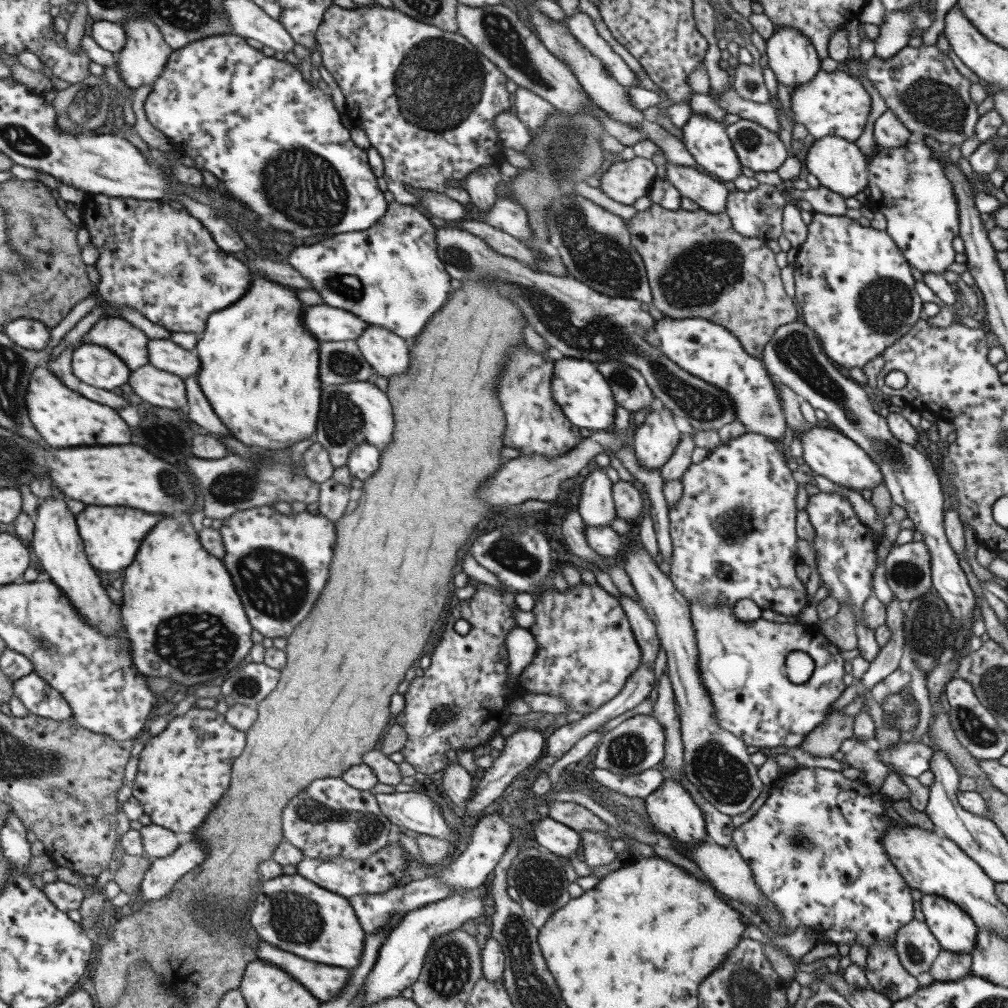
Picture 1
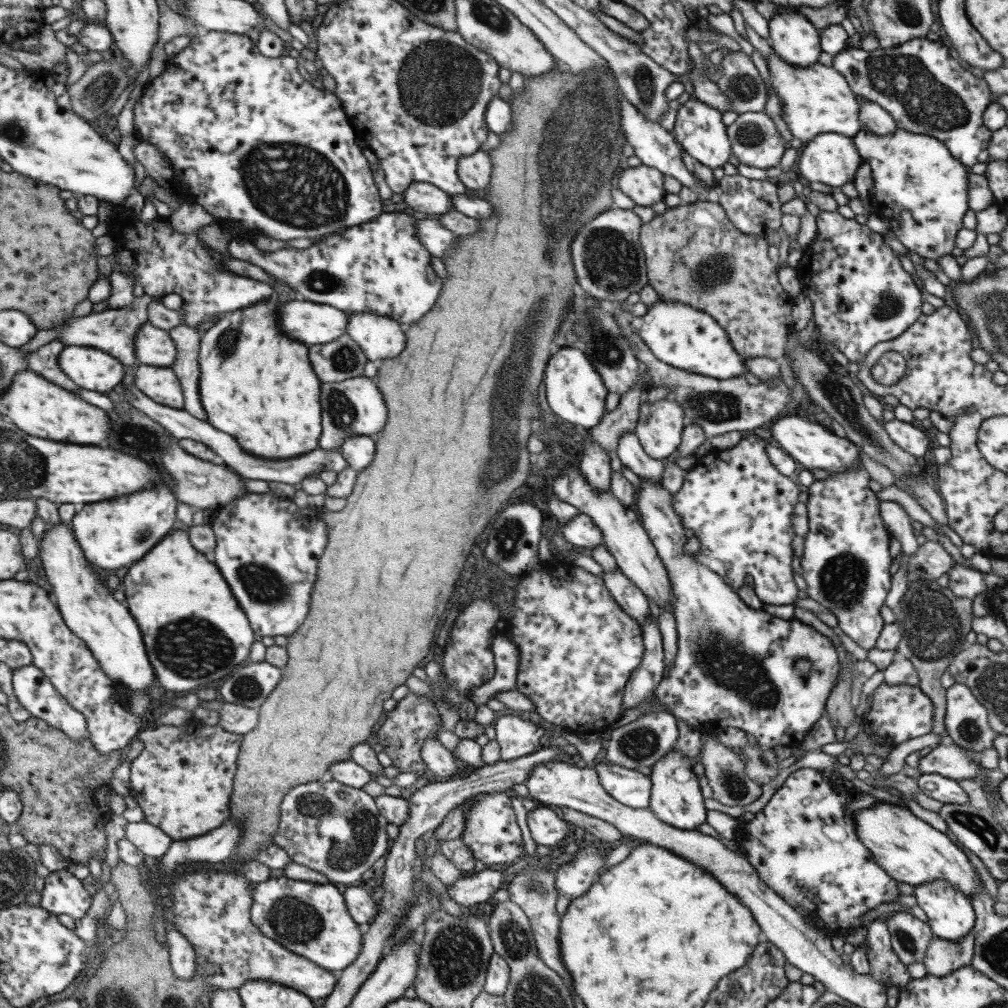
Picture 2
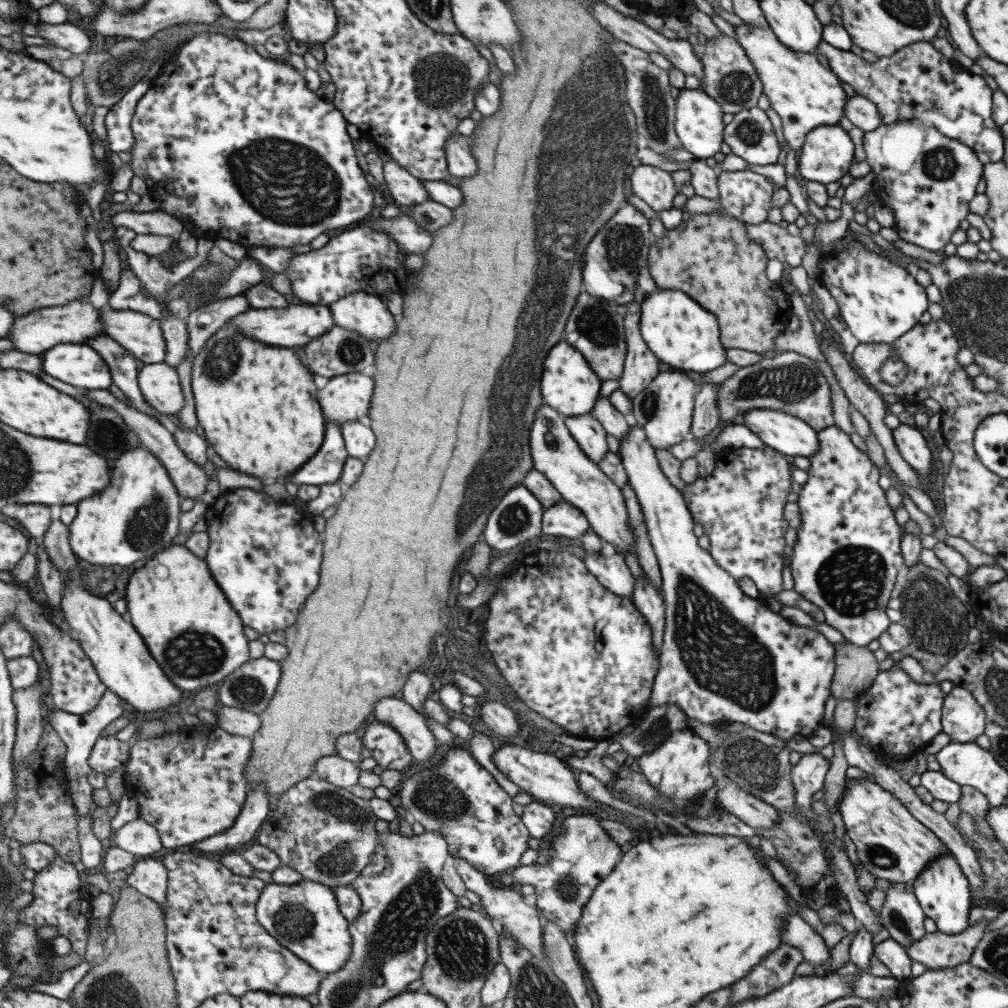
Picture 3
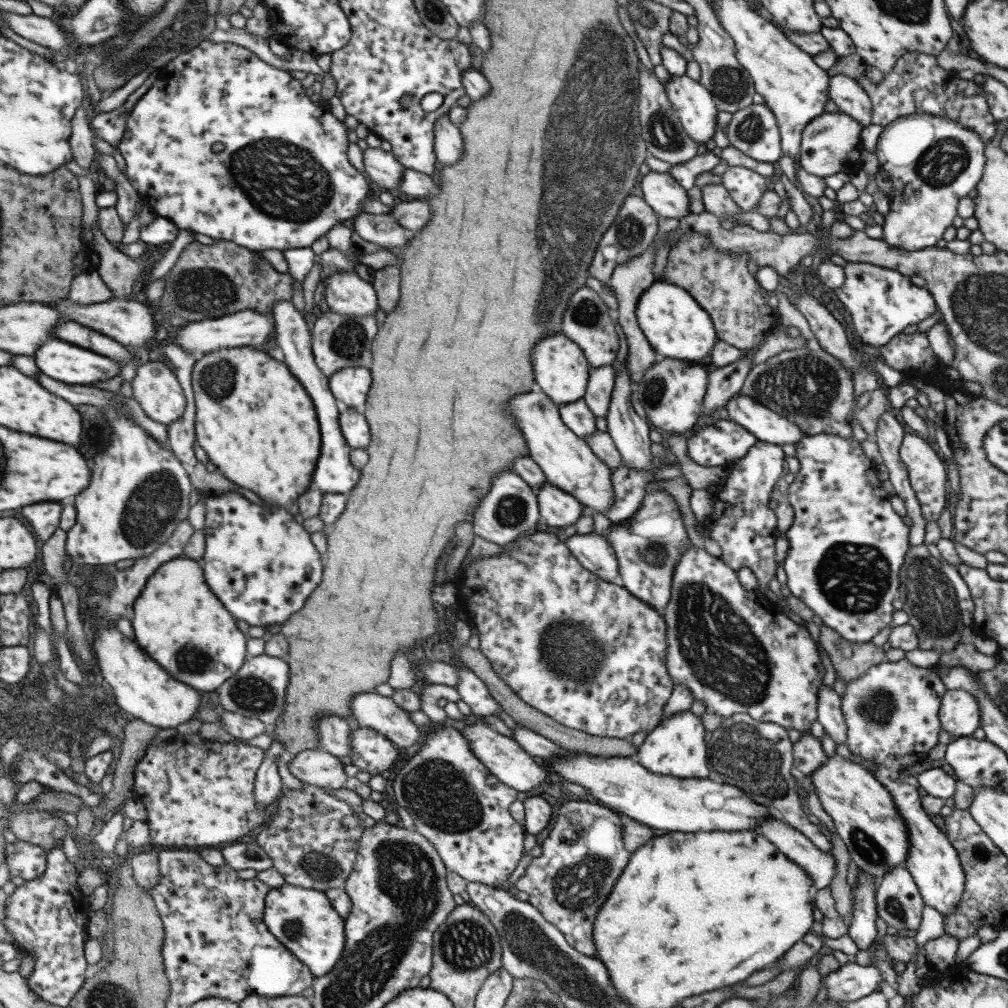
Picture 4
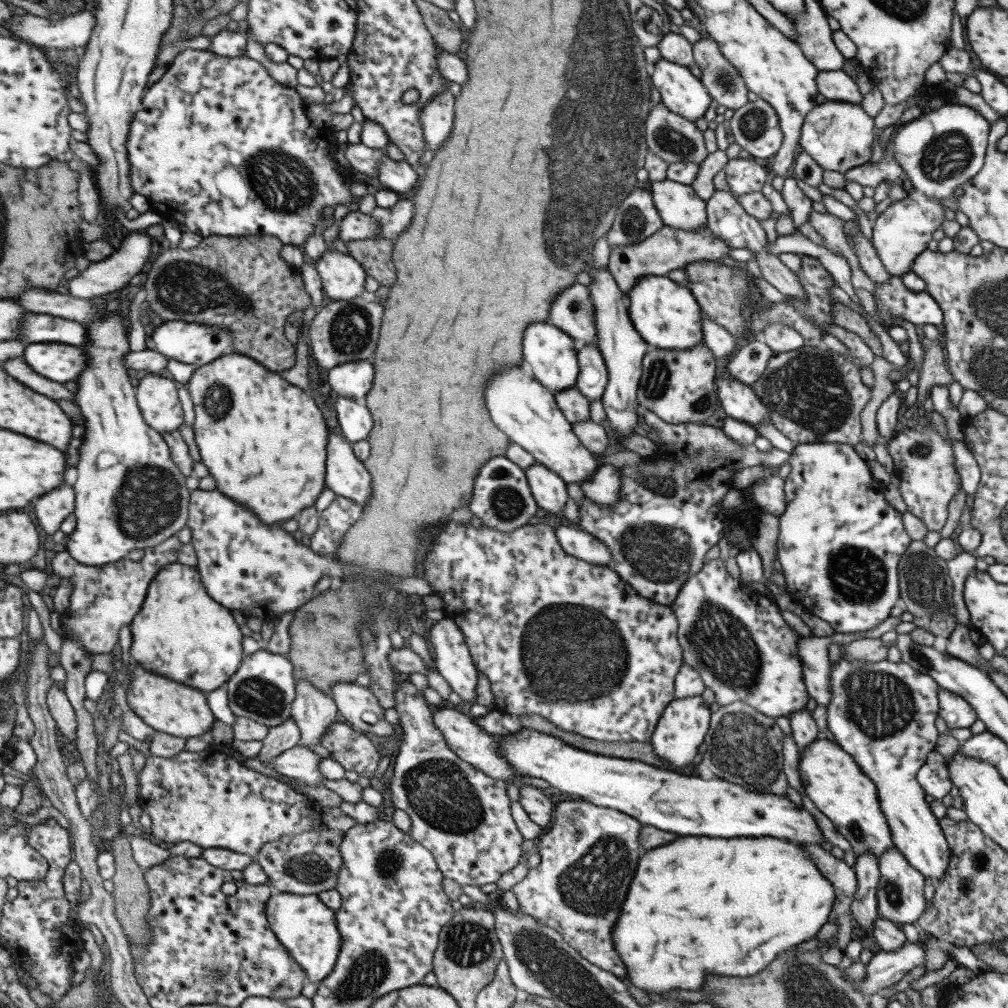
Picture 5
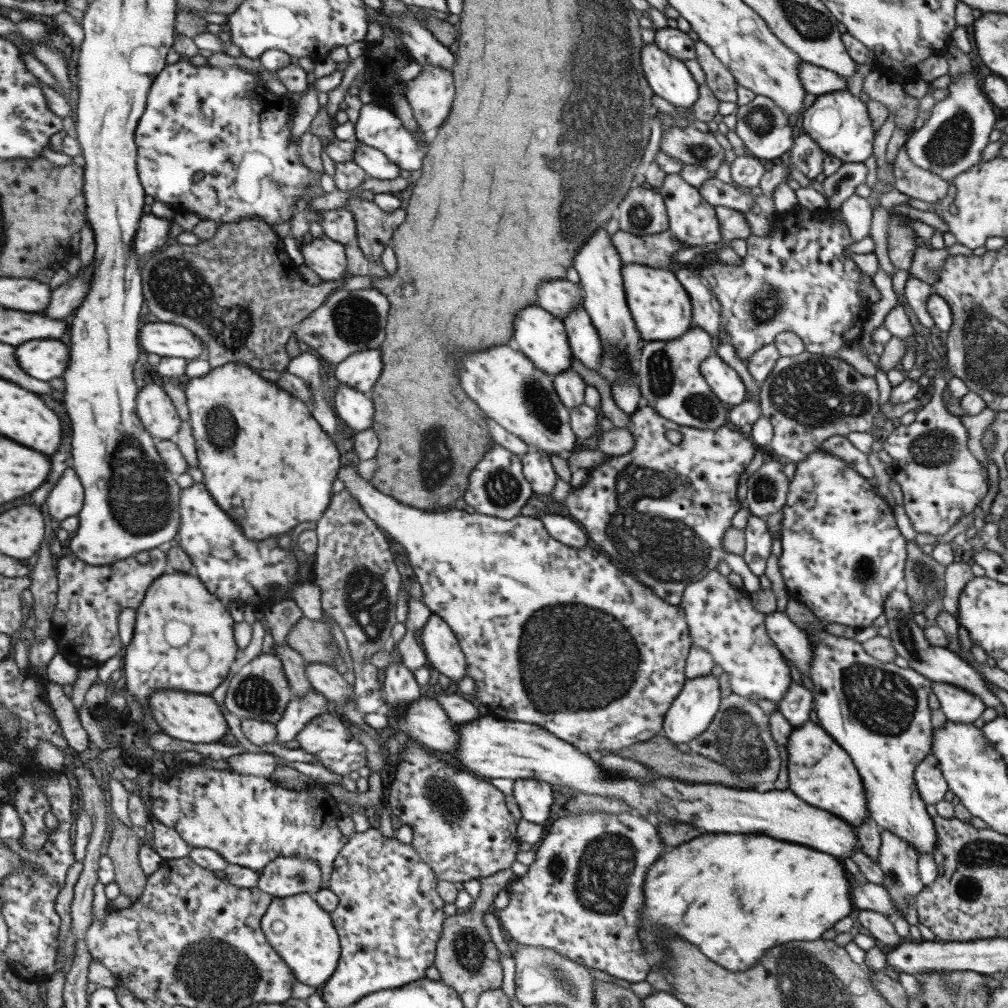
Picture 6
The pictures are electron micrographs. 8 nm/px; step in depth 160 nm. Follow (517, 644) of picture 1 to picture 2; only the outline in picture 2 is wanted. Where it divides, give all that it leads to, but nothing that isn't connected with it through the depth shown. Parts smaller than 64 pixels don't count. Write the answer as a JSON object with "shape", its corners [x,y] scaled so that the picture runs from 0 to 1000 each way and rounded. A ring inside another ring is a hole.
{"shape":[[[498,628],[491,629],[486,637],[490,655],[490,669],[485,677],[465,687],[464,693],[473,700],[480,698],[493,687],[505,687],[512,684],[514,645],[512,641]]]}

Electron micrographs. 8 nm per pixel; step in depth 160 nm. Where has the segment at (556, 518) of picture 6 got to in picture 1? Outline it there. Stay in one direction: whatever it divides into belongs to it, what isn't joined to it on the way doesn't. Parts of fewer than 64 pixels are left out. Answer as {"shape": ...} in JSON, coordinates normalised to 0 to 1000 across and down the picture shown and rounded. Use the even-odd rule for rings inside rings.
{"shape":[[[614,591],[613,599],[619,606],[625,625],[628,628],[630,637],[635,645],[635,659],[648,660],[650,650],[652,649],[653,633],[648,617],[644,615],[644,611],[640,608],[638,601],[632,595],[622,593],[622,591]]]}

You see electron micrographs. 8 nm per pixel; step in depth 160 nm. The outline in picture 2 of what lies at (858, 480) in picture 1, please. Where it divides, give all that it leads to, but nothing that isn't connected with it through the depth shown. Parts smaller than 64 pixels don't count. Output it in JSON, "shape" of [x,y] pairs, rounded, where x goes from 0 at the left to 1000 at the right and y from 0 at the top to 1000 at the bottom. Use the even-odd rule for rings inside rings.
{"shape":[[[778,410],[769,415],[764,421],[765,435],[772,438],[787,456],[801,464],[813,464],[821,469],[832,469],[838,465],[847,465],[853,459],[853,451],[842,436],[829,433],[814,421],[805,419],[792,410]]]}

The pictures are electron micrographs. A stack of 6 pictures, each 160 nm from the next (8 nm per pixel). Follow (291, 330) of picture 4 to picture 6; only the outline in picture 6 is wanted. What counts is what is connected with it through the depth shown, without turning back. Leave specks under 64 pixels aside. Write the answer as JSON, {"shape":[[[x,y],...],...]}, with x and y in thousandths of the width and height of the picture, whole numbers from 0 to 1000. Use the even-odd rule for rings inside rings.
{"shape":[[[345,459],[335,464],[333,474],[340,476],[340,485],[348,489],[359,507],[388,537],[402,545],[412,575],[418,580],[419,599],[428,605],[428,608],[436,611],[453,633],[462,657],[461,670],[470,678],[470,687],[467,688],[467,692],[471,692],[470,697],[480,698],[483,708],[493,713],[536,720],[549,730],[567,738],[574,746],[585,749],[590,749],[594,744],[614,744],[654,728],[659,708],[675,688],[681,675],[678,665],[687,639],[679,607],[673,600],[660,599],[644,582],[609,563],[600,550],[597,551],[587,540],[582,540],[580,544],[564,544],[549,536],[533,513],[515,510],[501,516],[475,509],[465,510],[459,505],[435,508],[407,503],[376,488],[367,478],[357,475],[353,469],[353,459]]]}

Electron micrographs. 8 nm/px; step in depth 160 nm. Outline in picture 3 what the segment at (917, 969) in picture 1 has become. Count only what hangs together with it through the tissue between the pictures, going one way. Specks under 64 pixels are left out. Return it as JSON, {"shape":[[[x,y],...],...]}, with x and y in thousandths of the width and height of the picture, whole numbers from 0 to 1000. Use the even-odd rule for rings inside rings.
{"shape":[[[883,876],[878,884],[878,892],[873,902],[873,914],[880,922],[882,930],[894,938],[901,939],[918,927],[915,918],[918,910],[906,886],[897,882],[897,876]]]}

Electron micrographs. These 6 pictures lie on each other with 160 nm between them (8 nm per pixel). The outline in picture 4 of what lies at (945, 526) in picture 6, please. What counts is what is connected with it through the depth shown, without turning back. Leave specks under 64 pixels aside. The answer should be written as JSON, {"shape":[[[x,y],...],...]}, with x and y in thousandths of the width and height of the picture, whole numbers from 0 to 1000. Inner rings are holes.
{"shape":[[[898,430],[891,444],[891,451],[897,460],[901,479],[912,499],[914,512],[918,516],[929,517],[932,510],[938,504],[938,477],[938,465],[936,464],[937,457],[930,453],[924,442],[908,430]]]}

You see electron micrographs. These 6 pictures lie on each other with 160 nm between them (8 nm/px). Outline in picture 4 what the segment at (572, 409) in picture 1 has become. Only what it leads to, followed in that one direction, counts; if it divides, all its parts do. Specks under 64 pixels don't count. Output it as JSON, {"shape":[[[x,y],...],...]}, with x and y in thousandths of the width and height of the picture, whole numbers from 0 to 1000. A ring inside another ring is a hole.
{"shape":[[[545,330],[529,343],[527,350],[530,386],[544,393],[552,402],[576,396],[580,389],[585,362],[576,347],[559,330]]]}

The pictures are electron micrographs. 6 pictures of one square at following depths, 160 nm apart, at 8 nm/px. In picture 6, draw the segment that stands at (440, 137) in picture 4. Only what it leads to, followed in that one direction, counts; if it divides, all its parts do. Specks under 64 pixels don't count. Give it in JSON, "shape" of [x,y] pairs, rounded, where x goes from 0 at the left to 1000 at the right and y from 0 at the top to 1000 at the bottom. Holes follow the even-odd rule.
{"shape":[[[420,63],[420,69],[404,81],[402,98],[418,132],[436,127],[449,103],[450,83],[448,71]]]}

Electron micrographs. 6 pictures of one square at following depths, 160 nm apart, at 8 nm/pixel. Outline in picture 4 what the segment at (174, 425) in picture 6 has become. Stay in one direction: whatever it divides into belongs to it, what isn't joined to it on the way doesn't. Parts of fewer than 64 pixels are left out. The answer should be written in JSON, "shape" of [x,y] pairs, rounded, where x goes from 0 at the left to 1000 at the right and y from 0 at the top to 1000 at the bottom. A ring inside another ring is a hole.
{"shape":[[[146,357],[135,364],[129,380],[134,399],[148,417],[165,424],[181,412],[185,397],[169,363]]]}

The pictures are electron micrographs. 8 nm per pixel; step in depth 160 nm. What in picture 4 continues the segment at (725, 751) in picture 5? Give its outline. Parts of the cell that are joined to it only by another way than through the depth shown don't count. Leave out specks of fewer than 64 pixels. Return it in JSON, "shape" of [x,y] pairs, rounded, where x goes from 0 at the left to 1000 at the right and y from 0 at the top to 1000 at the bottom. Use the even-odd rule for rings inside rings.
{"shape":[[[739,707],[715,711],[709,724],[700,725],[700,757],[702,773],[725,778],[739,787],[747,796],[765,803],[764,808],[799,828],[813,843],[824,845],[824,835],[814,818],[800,813],[795,803],[791,779],[783,764],[786,761],[786,737],[781,733],[781,724],[772,718],[753,716]]]}

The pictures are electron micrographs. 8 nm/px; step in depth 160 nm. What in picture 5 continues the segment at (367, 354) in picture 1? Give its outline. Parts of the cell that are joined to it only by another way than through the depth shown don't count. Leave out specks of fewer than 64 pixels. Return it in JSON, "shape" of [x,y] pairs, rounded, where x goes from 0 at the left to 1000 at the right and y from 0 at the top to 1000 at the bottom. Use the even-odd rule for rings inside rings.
{"shape":[[[323,247],[312,258],[312,266],[325,297],[344,298],[363,293],[360,287],[362,269],[344,251]]]}

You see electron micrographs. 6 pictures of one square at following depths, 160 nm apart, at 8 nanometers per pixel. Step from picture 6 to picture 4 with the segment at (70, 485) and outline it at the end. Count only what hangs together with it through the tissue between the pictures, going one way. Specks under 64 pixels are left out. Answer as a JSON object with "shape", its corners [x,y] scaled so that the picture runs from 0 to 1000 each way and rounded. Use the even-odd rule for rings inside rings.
{"shape":[[[45,497],[35,499],[20,505],[25,516],[30,519],[37,536],[45,537],[59,523],[62,499],[59,497]]]}

